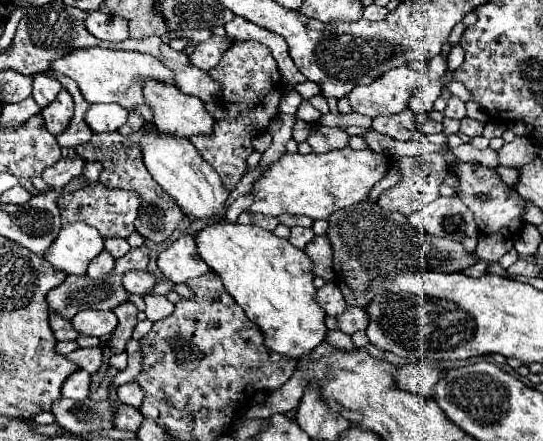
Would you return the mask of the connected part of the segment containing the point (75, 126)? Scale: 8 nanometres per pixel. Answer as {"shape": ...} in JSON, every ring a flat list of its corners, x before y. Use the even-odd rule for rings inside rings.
{"shape":[[56,77,56,79,62,83,62,87,70,89,70,95,74,97,74,105,76,105,74,107,74,119,70,121,70,127,66,127,62,133,58,133,56,141,60,147,82,145,92,137,92,131,84,121,84,113,90,107,90,103,84,101,84,97,78,93,78,85,74,85,74,81,70,81,68,77]]}

